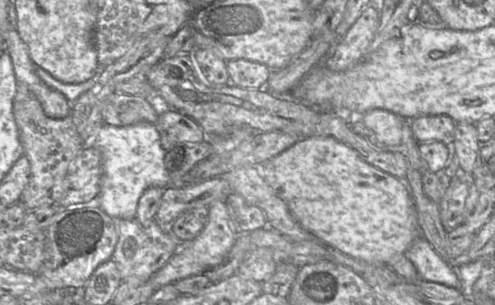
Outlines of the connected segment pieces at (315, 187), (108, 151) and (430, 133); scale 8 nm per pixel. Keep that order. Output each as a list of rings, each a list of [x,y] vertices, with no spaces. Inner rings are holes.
[[[312,136],[298,140],[287,150],[268,160],[259,167],[264,179],[274,192],[283,199],[294,219],[307,231],[315,235],[325,245],[354,258],[371,264],[387,265],[388,261],[398,254],[404,254],[414,240],[420,235],[418,218],[407,184],[364,161],[356,150],[330,136]]]
[[[139,122],[118,127],[104,123],[95,139],[86,146],[94,146],[101,152],[103,172],[95,202],[114,219],[136,218],[139,199],[146,189],[166,189],[171,185],[171,176],[165,165],[167,151],[161,144],[161,136],[155,124]]]
[[[448,115],[419,116],[409,120],[409,126],[419,143],[440,141],[453,144],[456,122]]]

